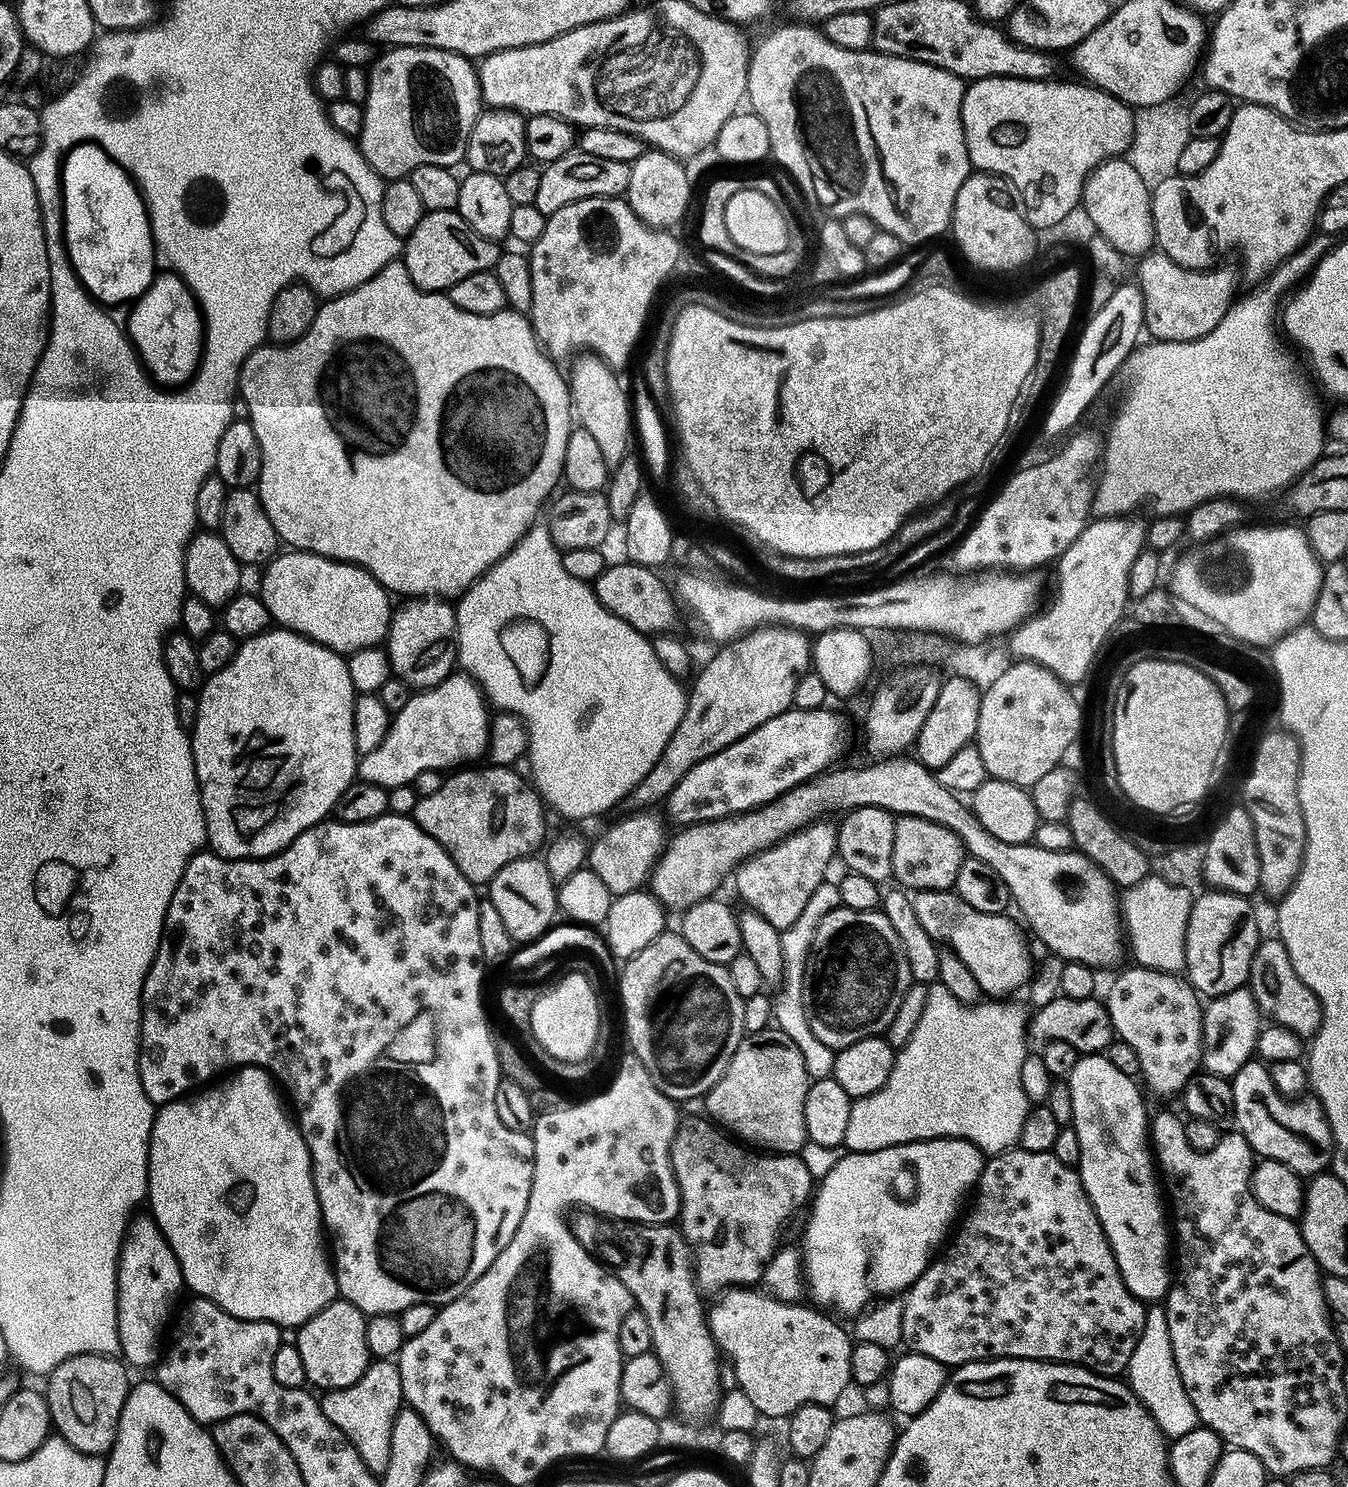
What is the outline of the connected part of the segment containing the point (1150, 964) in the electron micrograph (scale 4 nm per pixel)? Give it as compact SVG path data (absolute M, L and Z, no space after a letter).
M1150 874L1123 893L1120 900L1122 922L1137 965L1159 972L1179 973L1185 969L1185 932L1192 901L1189 889L1174 886L1158 874Z

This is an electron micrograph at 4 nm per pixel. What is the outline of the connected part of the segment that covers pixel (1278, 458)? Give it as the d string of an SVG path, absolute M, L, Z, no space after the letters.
M1319 234L1313 235L1294 255L1285 258L1269 276L1259 281L1253 287L1256 288L1253 292L1246 293L1244 297L1241 295L1229 308L1227 314L1222 318L1222 322L1218 322L1218 326L1214 326L1214 330L1210 330L1210 334L1186 342L1170 342L1169 340L1148 342L1152 344L1144 342L1129 354L1126 361L1128 393L1125 394L1124 401L1121 402L1120 409L1117 410L1116 417L1113 418L1112 425L1108 428L1108 440L1106 436L1103 441L1102 471L1099 473L1093 504L1090 507L1093 513L1096 512L1097 517L1126 516L1135 513L1139 509L1136 508L1139 504L1149 504L1156 516L1184 514L1201 504L1202 501L1210 499L1264 496L1267 492L1278 491L1279 488L1287 489L1310 465L1315 464L1321 456L1325 455L1326 416L1325 413L1320 413L1320 404L1316 401L1316 396L1312 393L1312 388L1308 385L1303 370L1292 361L1291 354L1280 345L1282 336L1278 331L1278 309L1281 307L1282 297L1285 293L1301 278L1307 277L1316 267L1317 262L1329 251L1330 243L1328 244L1327 238L1319 236Z

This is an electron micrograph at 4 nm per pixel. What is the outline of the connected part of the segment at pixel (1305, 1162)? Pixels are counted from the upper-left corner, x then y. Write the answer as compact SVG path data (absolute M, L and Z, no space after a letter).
M1253 1058L1247 1064L1243 1064L1236 1075L1231 1077L1233 1088L1233 1117L1235 1127L1246 1138L1246 1142L1252 1147L1257 1157L1265 1160L1277 1160L1294 1170L1301 1178L1311 1178L1325 1171L1332 1162L1332 1131L1330 1122L1324 1113L1324 1107L1315 1098L1289 1098L1275 1088L1271 1081L1269 1065Z

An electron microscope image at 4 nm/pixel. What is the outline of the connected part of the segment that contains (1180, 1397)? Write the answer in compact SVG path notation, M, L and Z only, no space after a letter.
M1152 1306L1144 1313L1142 1338L1138 1338L1138 1346L1134 1346L1134 1354L1126 1369L1126 1383L1144 1403L1154 1422L1158 1422L1165 1437L1175 1438L1190 1434L1190 1430L1198 1427L1194 1402L1190 1402L1182 1386L1178 1366L1174 1362L1174 1350L1170 1346L1170 1330L1163 1307Z

